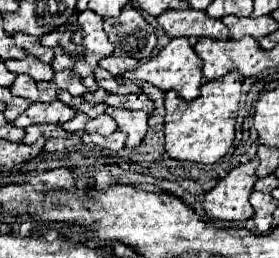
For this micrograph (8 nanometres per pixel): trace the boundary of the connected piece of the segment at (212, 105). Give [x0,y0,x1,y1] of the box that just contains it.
[164,71,240,163]

